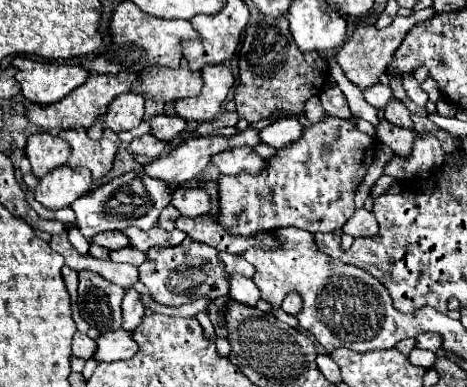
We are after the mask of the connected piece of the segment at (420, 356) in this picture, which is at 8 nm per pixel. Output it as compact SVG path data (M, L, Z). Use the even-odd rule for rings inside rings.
M417 348L417 350L413 350L413 354L409 354L409 360L413 362L413 364L419 364L419 366L425 366L427 370L433 366L433 362L437 360L437 356L435 356L435 352L431 352L431 350L423 350L423 348Z

